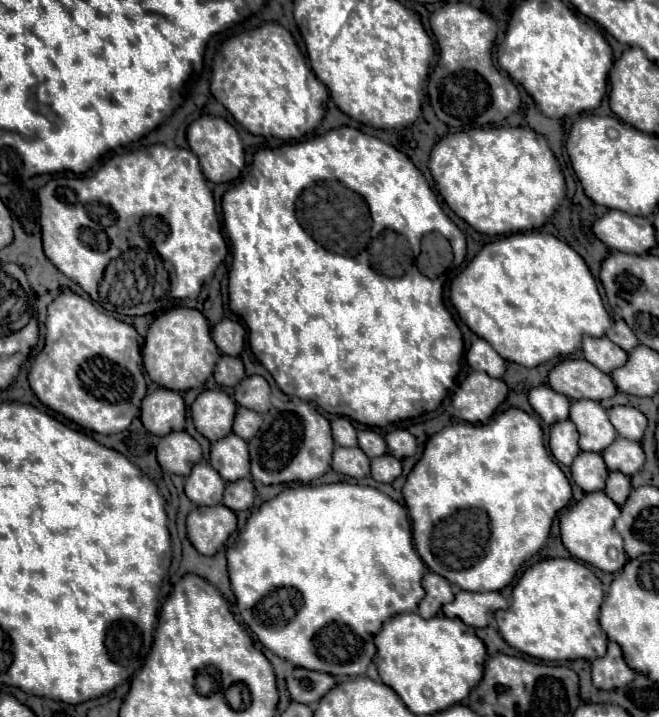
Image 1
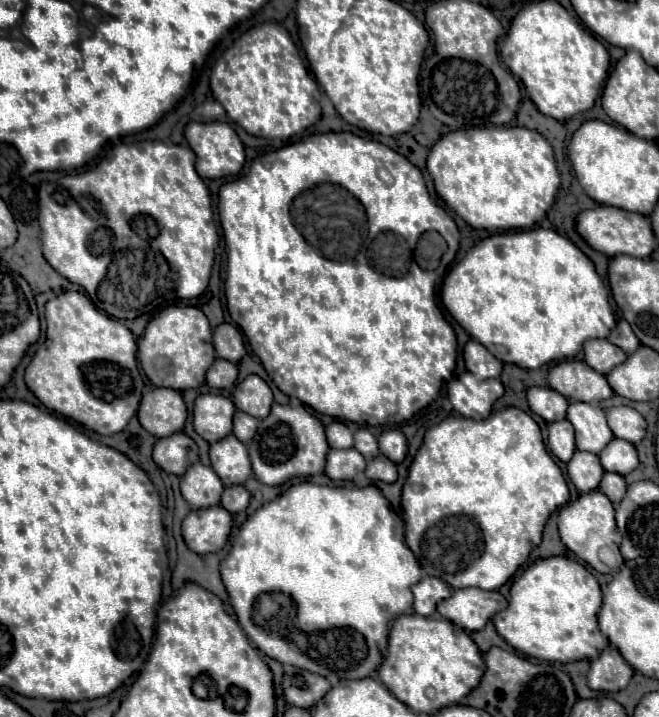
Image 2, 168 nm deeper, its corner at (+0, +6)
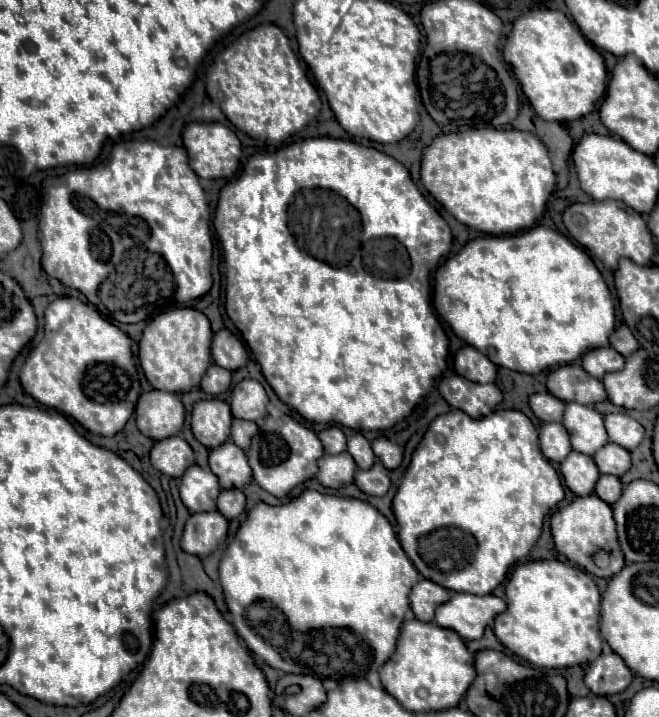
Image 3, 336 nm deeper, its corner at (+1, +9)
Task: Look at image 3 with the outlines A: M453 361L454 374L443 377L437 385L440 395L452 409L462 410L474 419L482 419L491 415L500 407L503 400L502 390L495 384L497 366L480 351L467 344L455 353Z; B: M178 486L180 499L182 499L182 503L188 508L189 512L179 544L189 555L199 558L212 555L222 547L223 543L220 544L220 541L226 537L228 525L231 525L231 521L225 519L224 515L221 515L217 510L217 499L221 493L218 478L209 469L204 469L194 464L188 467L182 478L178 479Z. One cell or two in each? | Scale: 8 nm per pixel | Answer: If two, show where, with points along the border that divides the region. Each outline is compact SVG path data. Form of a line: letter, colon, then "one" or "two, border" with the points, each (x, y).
A: two, border (454, 373), (460, 374), (469, 381), (494, 383)
B: two, border (217, 510), (203, 511), (189, 514)

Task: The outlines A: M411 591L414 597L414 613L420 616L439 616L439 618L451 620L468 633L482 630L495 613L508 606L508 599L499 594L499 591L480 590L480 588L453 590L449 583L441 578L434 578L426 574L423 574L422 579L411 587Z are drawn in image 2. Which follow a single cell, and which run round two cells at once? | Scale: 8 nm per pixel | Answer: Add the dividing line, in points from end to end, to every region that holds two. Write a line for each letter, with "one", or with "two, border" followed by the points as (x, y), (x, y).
A: two, border (453, 590), (449, 597), (442, 599), (435, 606), (437, 615)

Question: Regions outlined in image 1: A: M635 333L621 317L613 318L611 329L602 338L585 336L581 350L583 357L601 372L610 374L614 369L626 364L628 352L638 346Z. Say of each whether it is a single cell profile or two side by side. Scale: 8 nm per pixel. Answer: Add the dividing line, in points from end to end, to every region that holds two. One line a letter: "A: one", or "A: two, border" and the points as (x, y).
A: two, border (606, 336), (617, 344), (627, 353)

